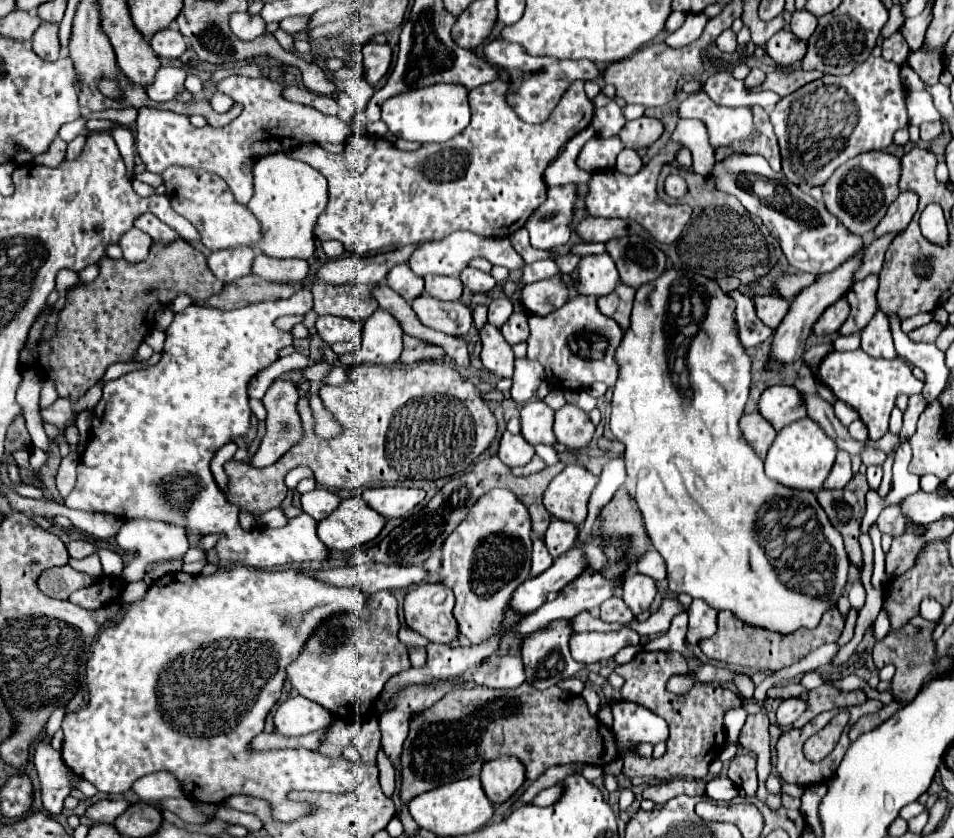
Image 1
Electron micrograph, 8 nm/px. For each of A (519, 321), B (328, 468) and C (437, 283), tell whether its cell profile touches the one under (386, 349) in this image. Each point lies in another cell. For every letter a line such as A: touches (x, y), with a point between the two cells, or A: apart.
A: apart
B: touches (372, 364)
C: apart

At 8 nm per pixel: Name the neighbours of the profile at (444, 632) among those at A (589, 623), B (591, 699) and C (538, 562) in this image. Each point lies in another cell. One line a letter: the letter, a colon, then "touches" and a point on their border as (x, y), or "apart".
A: apart
B: apart
C: apart

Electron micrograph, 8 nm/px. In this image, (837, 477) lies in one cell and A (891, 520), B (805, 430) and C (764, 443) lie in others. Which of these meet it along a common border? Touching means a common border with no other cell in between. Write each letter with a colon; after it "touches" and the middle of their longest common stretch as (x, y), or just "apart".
A: apart
B: touches (831, 468)
C: apart

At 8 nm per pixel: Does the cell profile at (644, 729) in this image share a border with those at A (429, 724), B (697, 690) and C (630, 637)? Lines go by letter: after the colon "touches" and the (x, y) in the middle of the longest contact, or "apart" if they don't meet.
A: touches (615, 742)
B: touches (653, 712)
C: apart

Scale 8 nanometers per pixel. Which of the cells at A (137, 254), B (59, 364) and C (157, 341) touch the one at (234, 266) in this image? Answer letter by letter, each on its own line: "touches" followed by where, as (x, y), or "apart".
A: apart
B: touches (213, 273)
C: apart

